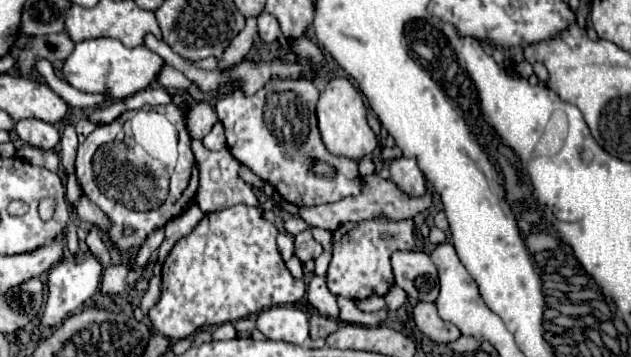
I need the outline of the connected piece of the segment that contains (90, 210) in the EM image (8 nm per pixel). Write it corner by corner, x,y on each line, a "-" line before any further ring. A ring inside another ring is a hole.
80,195
78,197
78,203
76,203
76,215
86,221
86,223
96,223
100,225
100,229
108,229
108,221
104,221
104,213
100,213
100,209
96,205
92,205
92,201
86,197
86,195

